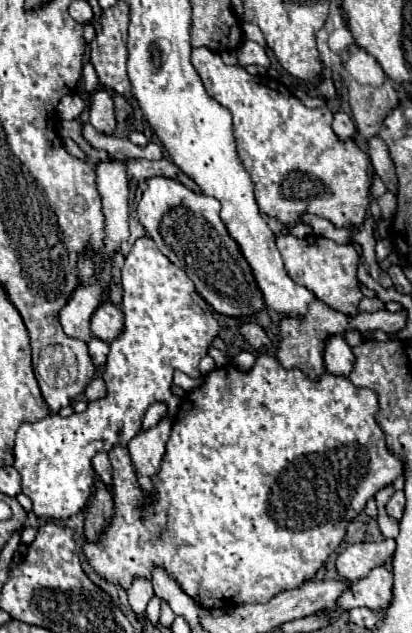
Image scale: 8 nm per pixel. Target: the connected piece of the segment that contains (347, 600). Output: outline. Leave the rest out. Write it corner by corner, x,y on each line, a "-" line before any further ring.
374,567
366,577
350,583
334,607
322,609
316,615
330,617
332,611
348,611
355,607
368,607
372,611
386,609
390,599
392,599
392,573
386,567

